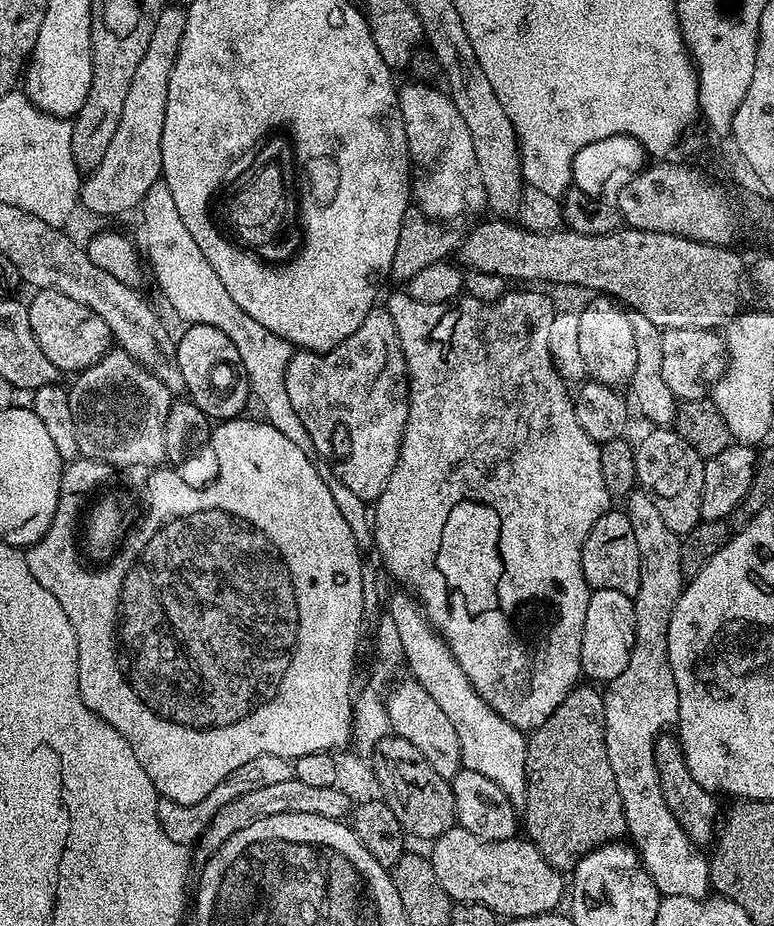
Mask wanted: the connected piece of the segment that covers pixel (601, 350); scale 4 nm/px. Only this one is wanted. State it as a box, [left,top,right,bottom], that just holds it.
[578,294,638,389]

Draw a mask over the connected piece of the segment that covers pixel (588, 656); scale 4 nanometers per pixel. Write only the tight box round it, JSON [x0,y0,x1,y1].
[581,589,634,684]

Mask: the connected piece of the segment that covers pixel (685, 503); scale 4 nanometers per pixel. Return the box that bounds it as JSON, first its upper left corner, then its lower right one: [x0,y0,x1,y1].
[635,426,705,538]

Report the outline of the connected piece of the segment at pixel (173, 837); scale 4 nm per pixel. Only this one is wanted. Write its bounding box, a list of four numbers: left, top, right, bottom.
[158,754,294,846]

